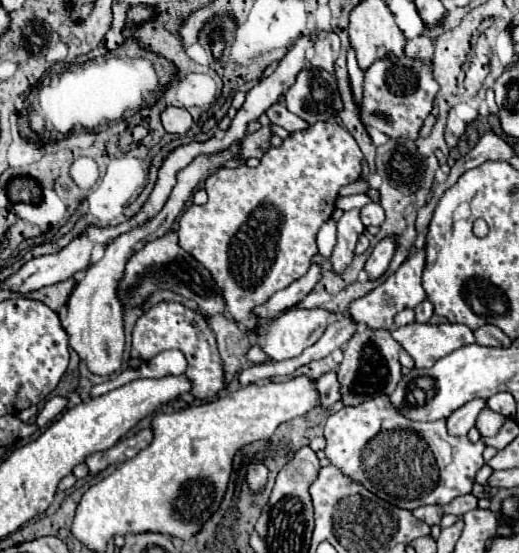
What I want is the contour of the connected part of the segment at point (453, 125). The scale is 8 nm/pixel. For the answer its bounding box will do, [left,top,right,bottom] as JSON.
[445,108,465,148]

